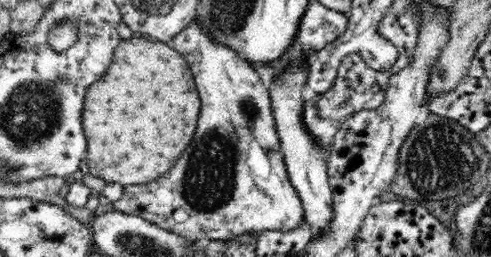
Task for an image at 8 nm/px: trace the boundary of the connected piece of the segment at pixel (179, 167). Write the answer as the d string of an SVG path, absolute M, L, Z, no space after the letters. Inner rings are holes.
M197 20L173 36L168 45L191 62L195 84L203 102L197 132L183 156L165 176L125 187L123 197L112 202L114 211L140 217L159 229L189 241L228 240L244 233L254 235L263 230L291 231L301 226L304 219L302 202L288 179L269 91L255 69L240 60L229 46L217 44Z

